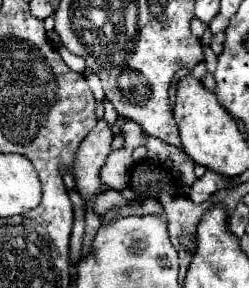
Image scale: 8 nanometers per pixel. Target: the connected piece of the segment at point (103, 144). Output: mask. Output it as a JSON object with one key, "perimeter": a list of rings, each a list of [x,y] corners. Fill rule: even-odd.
{"perimeter":[[[99,120],[97,126],[89,132],[89,136],[81,142],[81,148],[75,156],[73,176],[77,178],[77,190],[89,200],[93,194],[109,190],[99,180],[99,170],[105,164],[105,158],[111,150],[113,130],[105,120]]]}

